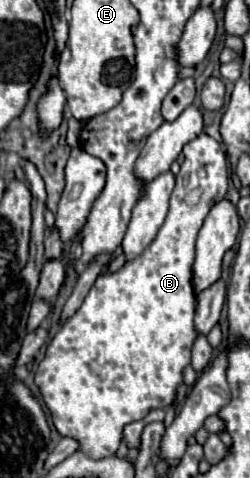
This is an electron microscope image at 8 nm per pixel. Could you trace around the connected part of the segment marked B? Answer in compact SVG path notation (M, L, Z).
M207 133L189 141L183 147L183 155L185 159L181 163L181 173L177 175L177 187L171 195L167 219L153 243L139 257L127 261L119 271L97 277L83 305L61 325L49 343L45 359L35 373L35 383L53 415L57 431L63 437L77 439L81 451L89 453L89 457L115 455L125 425L141 421L153 409L167 409L175 397L177 385L183 381L183 369L191 363L191 347L197 337L193 327L195 299L191 285L195 239L211 207L227 197L229 165L221 143Z

